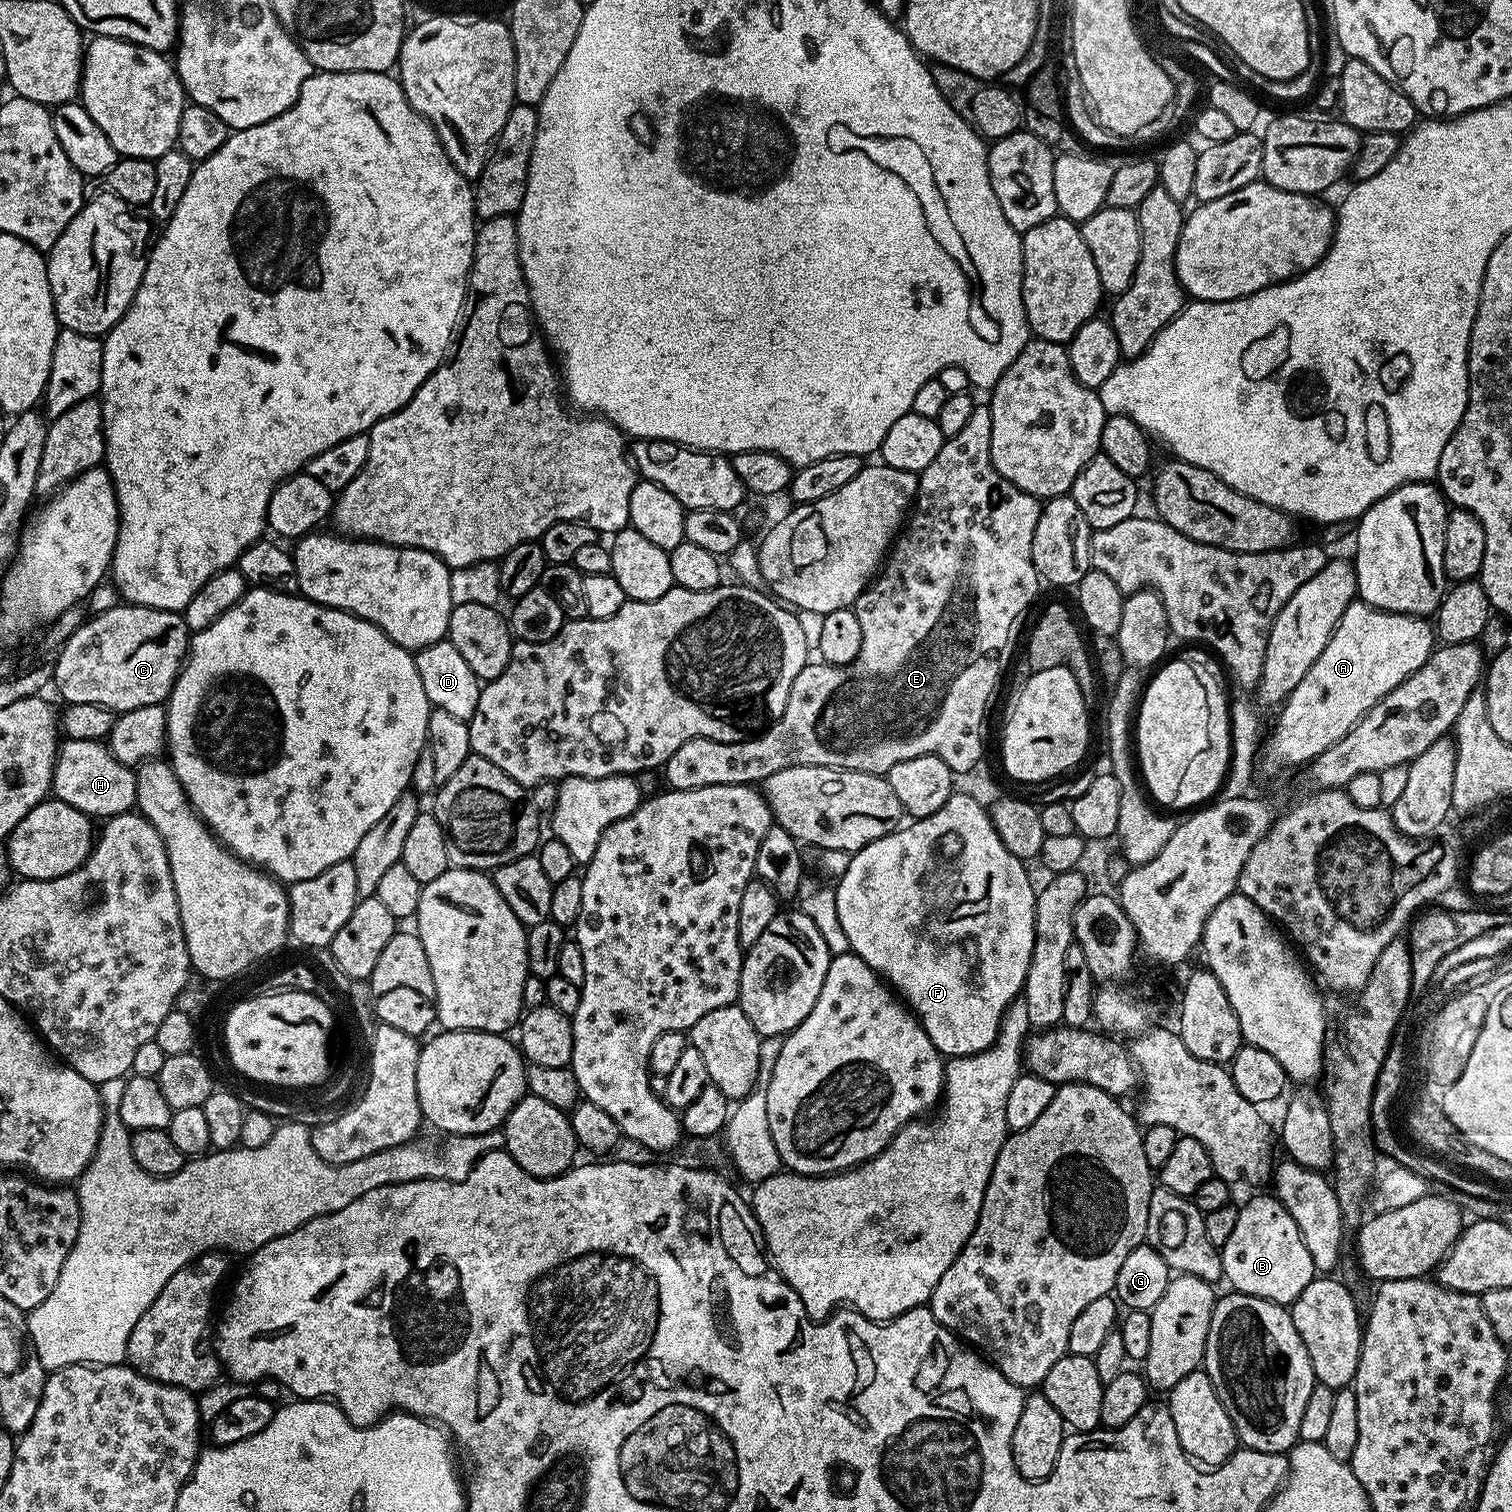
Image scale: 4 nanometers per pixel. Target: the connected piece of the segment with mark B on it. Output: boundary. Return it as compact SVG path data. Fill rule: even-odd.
M1267 1195L1256 1196L1239 1205L1238 1223L1220 1252L1220 1261L1224 1263L1223 1279L1229 1280L1235 1291L1247 1296L1291 1306L1298 1294L1310 1286L1317 1271L1314 1262L1310 1262L1302 1234L1298 1234L1298 1226L1294 1226L1294 1218L1290 1218L1286 1206L1282 1206L1275 1195Z

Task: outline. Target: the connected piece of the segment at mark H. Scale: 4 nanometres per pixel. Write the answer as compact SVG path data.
M65 739L56 754L51 795L93 818L117 816L136 808L136 773L114 758L107 743Z

